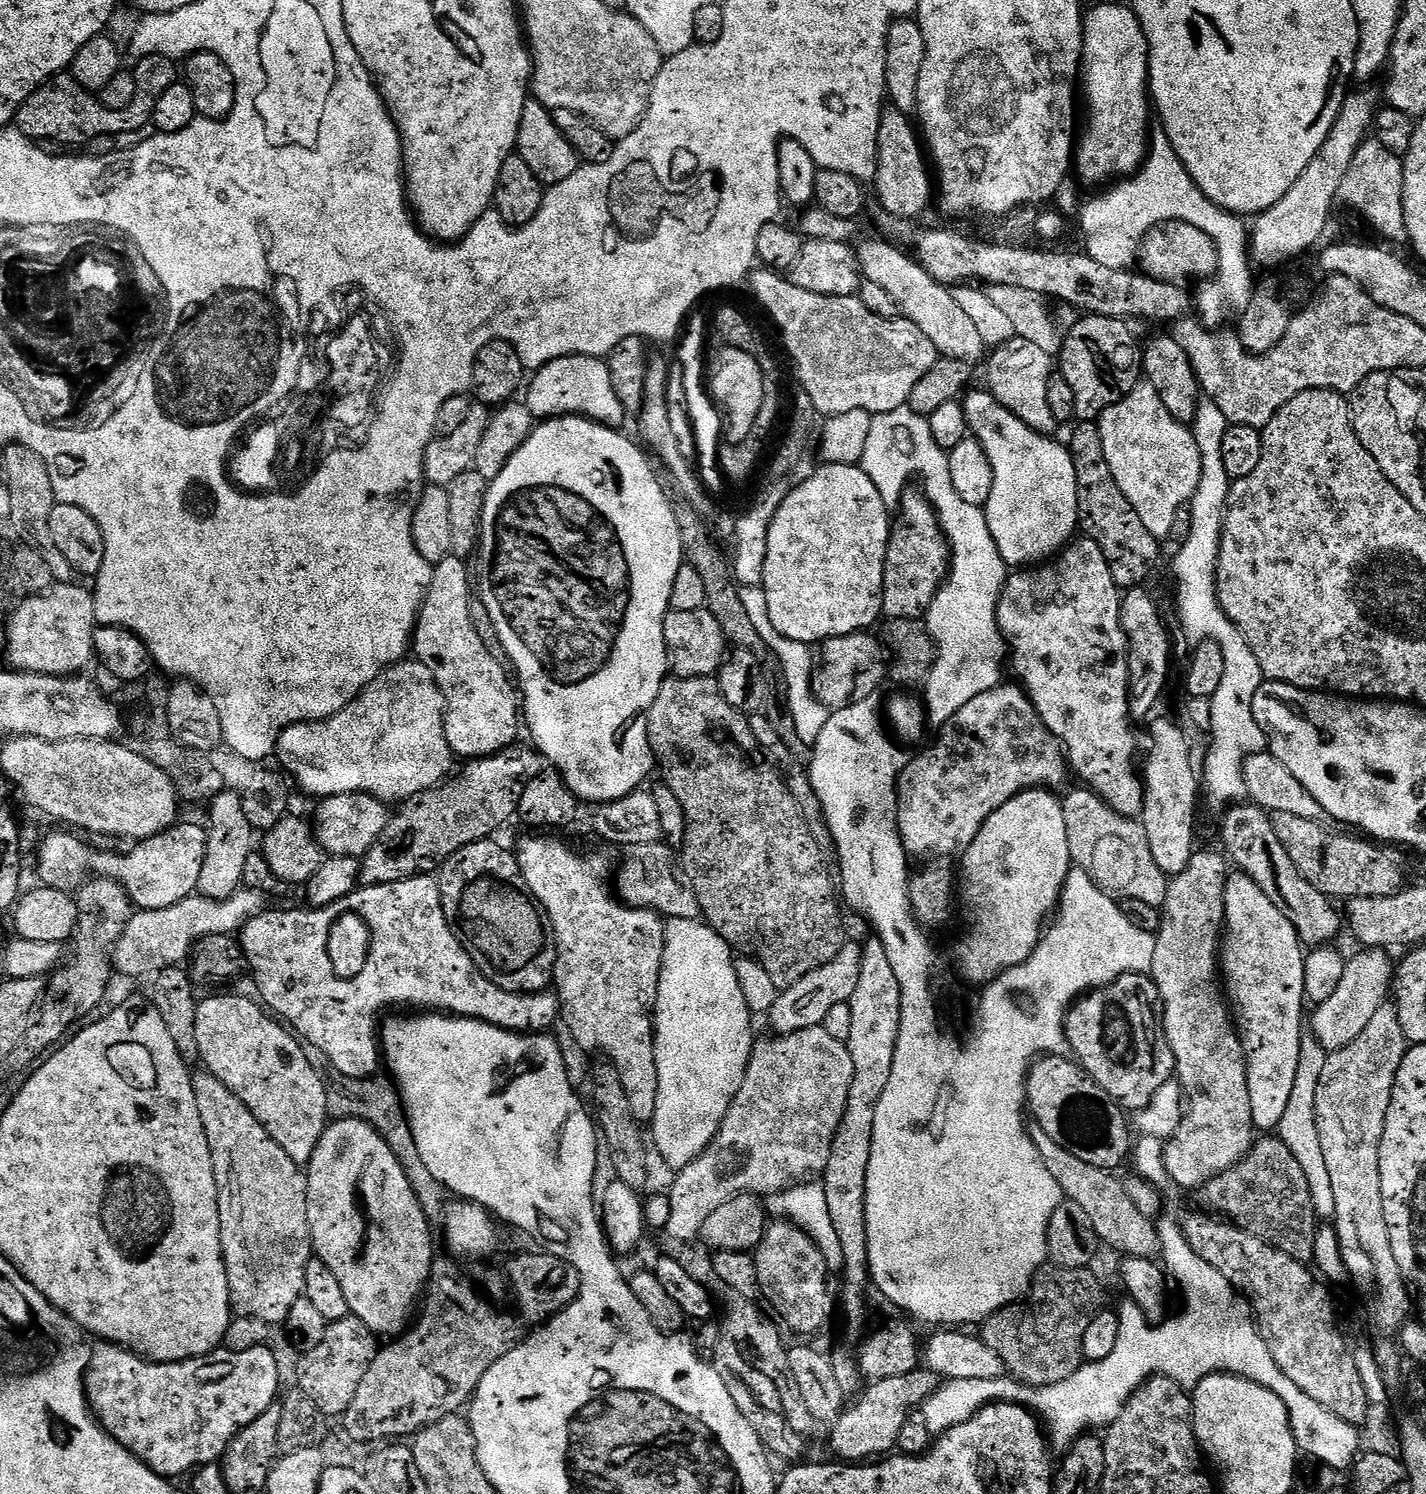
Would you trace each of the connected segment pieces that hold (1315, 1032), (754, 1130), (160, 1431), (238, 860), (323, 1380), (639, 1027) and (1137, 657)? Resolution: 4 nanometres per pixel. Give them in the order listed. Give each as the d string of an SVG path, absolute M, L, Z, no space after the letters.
M1360 950L1353 960L1351 957L1345 963L1342 982L1338 982L1334 995L1315 1005L1313 1012L1316 1013L1310 1016L1310 1032L1324 1049L1336 1051L1350 1045L1369 1025L1378 1008L1386 1004L1394 980L1394 960L1388 956L1391 955L1384 950Z
M823 1026L771 1038L753 1043L742 1086L714 1139L700 1155L675 1173L676 1181L667 1193L670 1220L666 1232L673 1241L695 1241L706 1218L735 1196L782 1192L794 1184L819 1177L826 1162L830 1162L830 1150L846 1110L846 1098L850 1098L850 1082L854 1082L854 1058L850 1058L847 1043L833 1038Z
M100 1342L91 1349L88 1357L88 1403L100 1425L150 1470L165 1478L187 1477L197 1468L217 1463L229 1442L277 1403L282 1392L280 1364L270 1349L265 1346L241 1352L217 1350L193 1360L156 1364L153 1360L134 1355L127 1348Z
M225 790L219 792L210 802L212 817L209 818L206 831L206 858L202 862L202 874L198 878L199 895L211 900L229 900L235 892L239 892L244 884L246 858L254 851L252 836L254 829L246 820L242 808L242 796L239 791Z
M351 1314L341 1320L331 1321L327 1325L322 1342L314 1350L299 1357L300 1365L296 1368L296 1380L300 1383L297 1384L299 1391L304 1392L306 1398L310 1398L310 1402L314 1402L314 1406L318 1406L318 1410L322 1410L325 1416L343 1417L350 1402L354 1402L354 1394L358 1394L358 1386L362 1383L366 1370L370 1370L370 1362L374 1362L377 1351L378 1337L370 1330L370 1326L366 1326L366 1322L362 1322Z
M524 836L514 852L526 878L526 886L530 886L534 898L538 898L546 910L556 935L554 991L560 1002L562 1024L564 1020L578 1047L601 1052L600 1056L617 1068L634 1118L639 1122L650 1122L658 1102L654 1017L664 957L665 917L651 908L630 908L614 898L607 866L596 856L575 852L556 836Z
M1143 587L1131 589L1132 624L1130 620L1130 635L1128 637L1128 703L1133 717L1151 717L1152 707L1160 700L1164 692L1164 683L1168 680L1168 663L1172 660L1172 640L1168 637L1168 628L1160 617L1160 608L1150 593L1144 592Z

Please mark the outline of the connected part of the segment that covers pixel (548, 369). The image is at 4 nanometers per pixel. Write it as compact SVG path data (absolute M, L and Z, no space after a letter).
M567 355L566 358L555 359L554 362L538 368L531 375L525 394L524 403L536 420L579 415L610 428L619 429L624 426L622 424L628 416L621 402L618 401L610 379L608 363L603 357Z

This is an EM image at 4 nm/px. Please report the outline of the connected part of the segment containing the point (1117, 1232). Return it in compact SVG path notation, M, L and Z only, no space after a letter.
M1034 1122L1028 1124L1028 1133L1034 1146L1038 1146L1042 1162L1046 1162L1046 1170L1050 1170L1050 1175L1054 1177L1054 1182L1058 1182L1065 1197L1071 1203L1082 1206L1090 1222L1094 1222L1094 1230L1101 1245L1108 1247L1109 1244L1114 1251L1124 1252L1125 1257L1137 1256L1151 1260L1159 1253L1160 1236L1156 1232L1155 1223L1134 1206L1123 1183L1119 1179L1116 1181L1109 1169L1090 1166L1090 1162L1082 1162L1082 1158L1074 1158L1070 1150L1062 1150L1062 1146L1058 1146L1058 1142L1054 1142L1054 1138L1050 1138L1046 1130Z

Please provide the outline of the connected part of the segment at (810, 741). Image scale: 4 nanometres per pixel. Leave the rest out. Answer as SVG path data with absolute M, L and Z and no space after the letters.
M762 586L739 587L738 592L740 602L744 605L756 631L764 638L764 642L768 644L769 648L780 659L780 663L782 663L782 670L785 676L787 706L794 719L800 740L802 740L804 746L807 748L815 747L831 713L824 704L818 702L812 692L812 670L815 667L813 651L809 645L786 638L785 635L779 634L778 630L774 629L773 624L770 622L769 606L767 605L765 590Z

